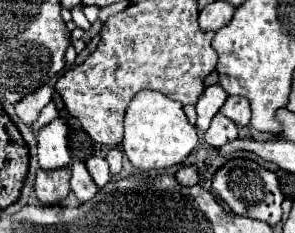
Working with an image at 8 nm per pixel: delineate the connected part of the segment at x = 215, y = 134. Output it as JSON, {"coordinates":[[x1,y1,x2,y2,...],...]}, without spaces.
{"coordinates":[[216,114,212,118,210,128,206,130,206,138,204,140,206,140,206,144,218,148,218,146,228,144,228,142,232,142,236,138,238,138,238,126,230,118,226,118,222,114]]}

